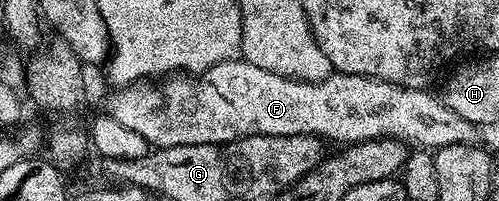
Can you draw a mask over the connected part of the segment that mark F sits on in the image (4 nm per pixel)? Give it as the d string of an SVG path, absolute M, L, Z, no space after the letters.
M236 57L224 63L213 65L209 70L200 71L194 77L184 77L182 74L175 73L170 77L164 78L162 81L140 81L132 83L129 87L120 87L112 90L112 92L112 95L107 99L106 114L111 115L113 121L117 121L117 125L125 125L125 129L133 129L133 133L141 133L141 137L145 137L148 145L155 149L172 147L173 145L232 143L238 139L253 137L254 135L314 135L323 141L332 139L333 142L339 143L335 145L350 145L360 143L361 141L373 141L374 139L396 139L402 143L414 145L419 149L438 149L445 145L478 144L480 142L479 134L481 134L477 124L473 121L465 121L465 117L460 117L458 113L453 113L453 109L449 109L449 105L443 102L438 94L430 95L430 90L427 89L398 87L380 79L371 79L368 75L341 75L338 73L333 73L328 79L320 83L306 83L305 81L281 77L277 73L269 73L269 69L257 69L257 65L248 63L242 57Z

